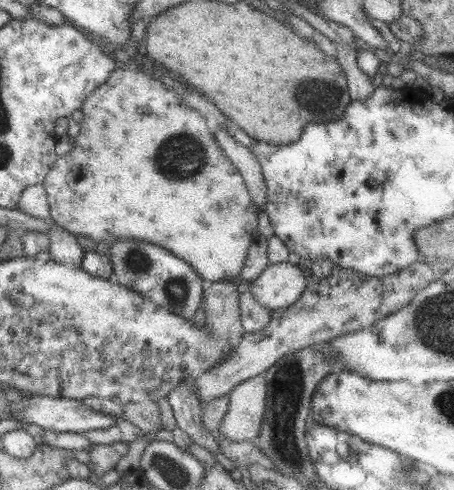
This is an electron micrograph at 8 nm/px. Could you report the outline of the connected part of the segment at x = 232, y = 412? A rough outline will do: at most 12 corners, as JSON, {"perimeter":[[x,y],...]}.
{"perimeter":[[263,374],[235,385],[219,433],[253,443],[261,428]]}

